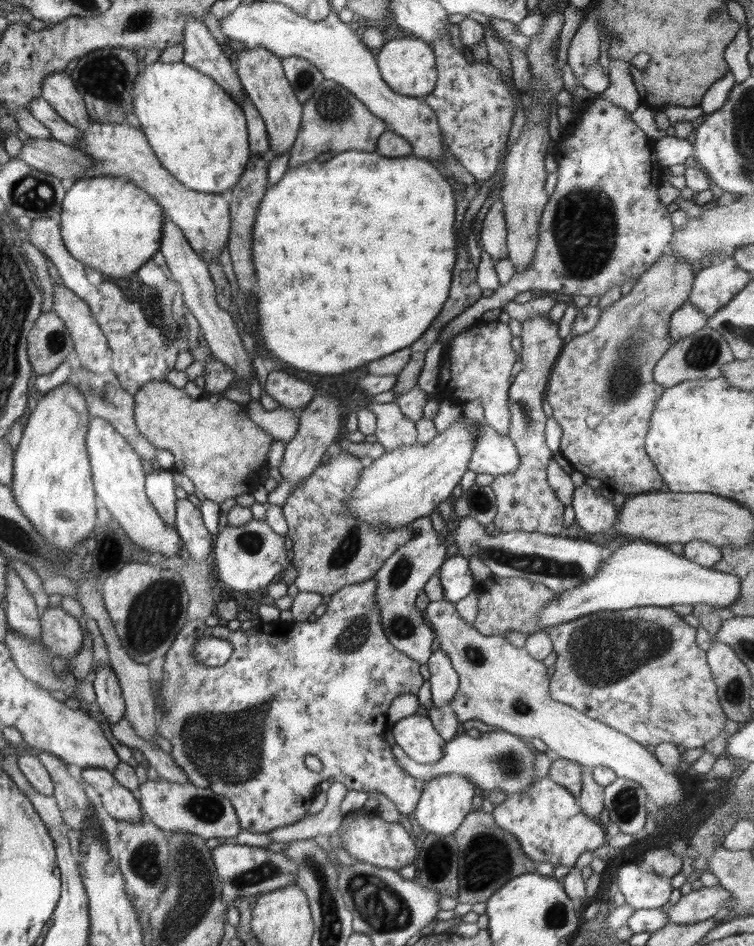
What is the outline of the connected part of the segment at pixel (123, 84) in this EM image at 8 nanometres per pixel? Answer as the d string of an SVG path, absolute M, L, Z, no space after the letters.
M108 46L93 50L77 60L77 66L68 74L78 94L87 106L90 118L98 123L128 123L127 112L135 112L132 87L138 77L141 53L122 47Z

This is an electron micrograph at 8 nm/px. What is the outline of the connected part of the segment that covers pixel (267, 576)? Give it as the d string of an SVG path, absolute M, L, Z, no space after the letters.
M253 517L242 526L226 525L214 536L214 555L211 560L218 569L218 578L224 582L228 592L256 592L270 585L277 574L284 573L290 563L290 545L286 538L279 536L266 521Z

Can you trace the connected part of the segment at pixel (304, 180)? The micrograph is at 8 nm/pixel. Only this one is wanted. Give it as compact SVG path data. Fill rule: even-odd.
M348 150L333 155L328 162L305 162L289 168L276 186L270 186L260 201L253 226L254 268L258 276L256 310L260 314L260 334L266 348L282 362L298 370L316 374L342 374L416 342L440 314L448 300L456 252L454 222L456 202L452 187L430 161L413 155L390 158L376 152Z

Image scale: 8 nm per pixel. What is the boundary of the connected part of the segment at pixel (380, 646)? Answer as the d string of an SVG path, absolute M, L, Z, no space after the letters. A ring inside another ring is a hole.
M376 578L358 585L344 586L341 590L332 594L326 613L320 616L320 618L316 618L316 621L311 622L274 623L270 621L266 623L256 621L253 627L244 632L241 628L232 631L224 625L210 627L204 624L202 620L190 620L188 624L185 624L180 629L170 650L165 654L164 674L162 674L162 681L158 684L159 688L156 690L157 700L163 710L162 720L160 720L160 724L157 726L157 733L160 736L164 736L166 740L170 740L172 745L171 757L186 773L190 784L198 788L208 788L213 793L221 794L228 798L238 816L241 830L264 833L304 819L323 780L341 782L350 790L361 790L362 792L377 791L388 797L388 800L391 800L395 804L399 813L409 816L415 812L425 783L410 776L397 764L396 758L393 757L391 751L391 745L383 739L383 736L386 730L389 729L386 714L394 698L399 694L418 694L418 691L422 689L424 678L420 674L421 664L410 658L407 654L400 652L386 638L386 634L382 630L382 623L380 623L380 609L376 605L376 588L378 588ZM205 634L230 641L230 644L233 646L233 653L229 658L229 662L226 662L222 666L209 667L204 666L204 663L199 663L195 659L193 652L195 652L196 641ZM308 754L316 756L322 762L323 768L319 773L313 772L306 767L304 758Z

